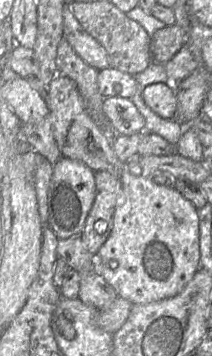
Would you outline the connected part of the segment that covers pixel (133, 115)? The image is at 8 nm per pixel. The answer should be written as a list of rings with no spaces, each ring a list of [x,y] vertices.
[[[105,97],[103,114],[118,135],[132,135],[145,131],[145,118],[131,99],[125,97]]]

